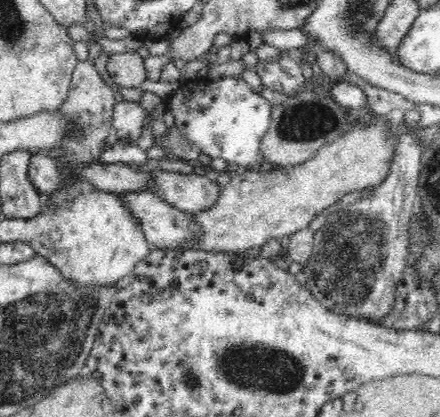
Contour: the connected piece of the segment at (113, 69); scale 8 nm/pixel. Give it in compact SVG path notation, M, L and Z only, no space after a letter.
M137 51L110 55L105 64L111 80L124 88L137 88L147 81L143 57Z

